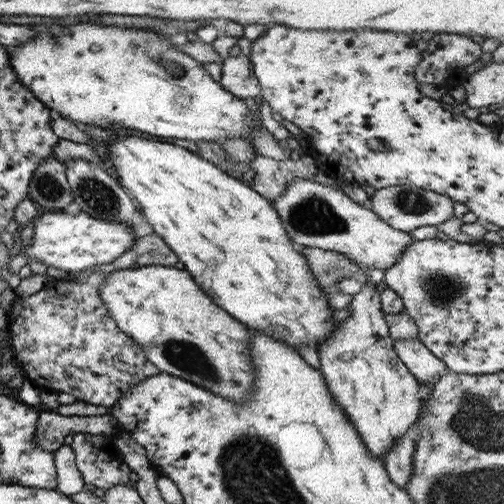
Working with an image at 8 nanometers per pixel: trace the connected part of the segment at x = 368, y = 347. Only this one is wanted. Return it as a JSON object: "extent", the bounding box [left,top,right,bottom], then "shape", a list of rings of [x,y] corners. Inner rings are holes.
{"extent":[317,283,422,460],"shape":[[[364,283],[347,306],[350,314],[337,324],[337,328],[325,342],[318,345],[317,351],[320,374],[331,398],[347,416],[349,423],[353,424],[367,452],[371,452],[371,456],[375,456],[377,460],[382,460],[389,448],[395,444],[395,440],[399,440],[399,436],[411,432],[422,406],[419,394],[421,385],[395,353],[394,340],[389,336],[387,324],[383,320],[383,312],[380,310],[380,286],[381,284]]]}

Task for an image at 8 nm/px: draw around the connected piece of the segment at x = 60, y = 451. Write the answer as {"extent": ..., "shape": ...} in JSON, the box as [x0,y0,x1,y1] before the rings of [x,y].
{"extent":[53,444,83,496],"shape":[[[63,444],[53,451],[55,466],[55,490],[70,496],[83,488],[83,478],[75,466],[73,450],[70,445]]]}

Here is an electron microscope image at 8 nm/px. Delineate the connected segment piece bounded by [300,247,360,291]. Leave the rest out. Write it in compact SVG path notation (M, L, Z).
M304 247L300 253L321 289L333 290L341 277L355 275L360 270L347 258L334 251Z

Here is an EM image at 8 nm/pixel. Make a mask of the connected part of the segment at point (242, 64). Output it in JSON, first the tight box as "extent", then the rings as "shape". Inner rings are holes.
{"extent":[219,55,260,99],"shape":[[[245,55],[227,56],[219,65],[219,84],[227,92],[239,99],[253,98],[260,94],[259,84],[251,70],[251,61]]]}

